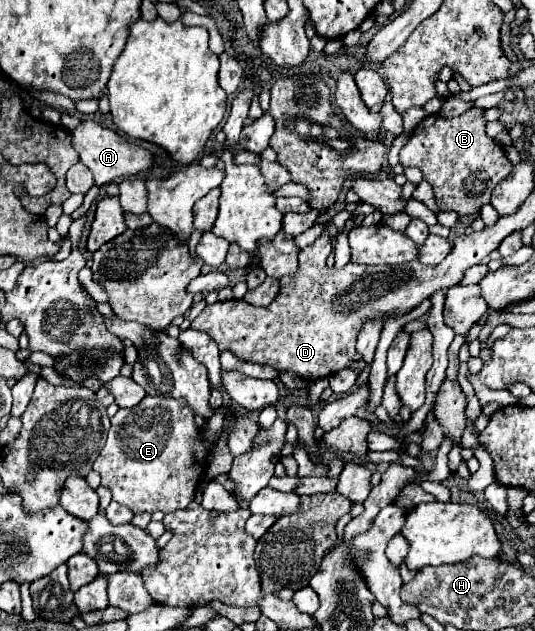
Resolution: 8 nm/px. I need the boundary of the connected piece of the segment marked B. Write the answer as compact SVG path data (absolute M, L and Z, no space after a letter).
M469 110L457 118L427 116L401 148L399 160L403 166L415 166L423 172L423 180L433 186L439 210L453 210L459 216L477 214L483 204L489 204L493 188L513 170L503 148L485 134L483 110Z

